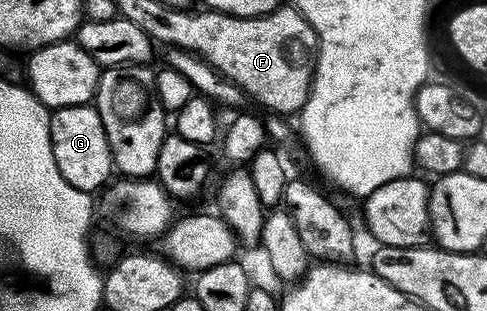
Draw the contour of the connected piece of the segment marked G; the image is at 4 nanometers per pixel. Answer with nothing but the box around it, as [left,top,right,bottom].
[49,104,115,194]

